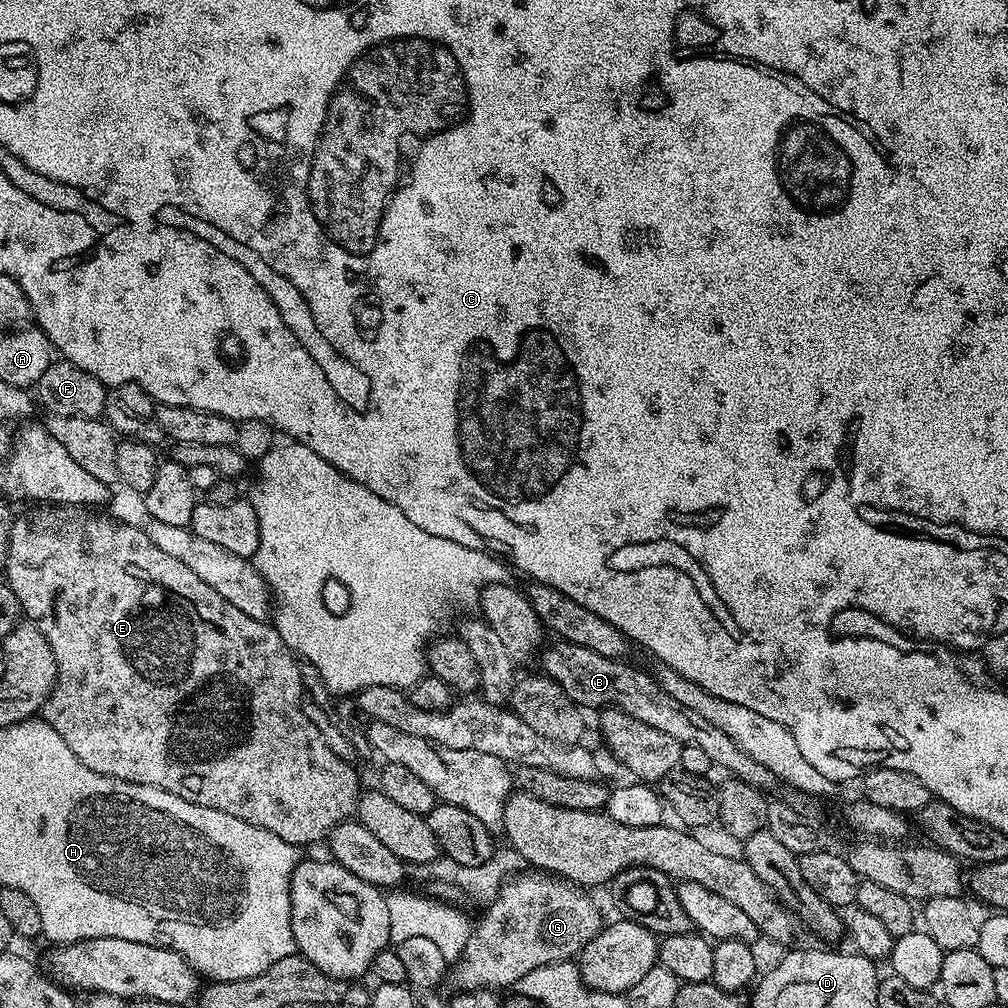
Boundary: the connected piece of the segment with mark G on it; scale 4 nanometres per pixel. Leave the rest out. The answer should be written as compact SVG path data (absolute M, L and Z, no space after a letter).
M528 870L511 877L491 904L483 909L484 916L473 927L470 938L464 944L464 955L458 961L460 969L456 972L457 989L465 993L475 993L476 988L504 988L515 985L522 974L530 974L538 966L559 964L562 960L579 957L585 946L600 933L602 919L596 904L587 891L573 886L551 874L539 870Z

